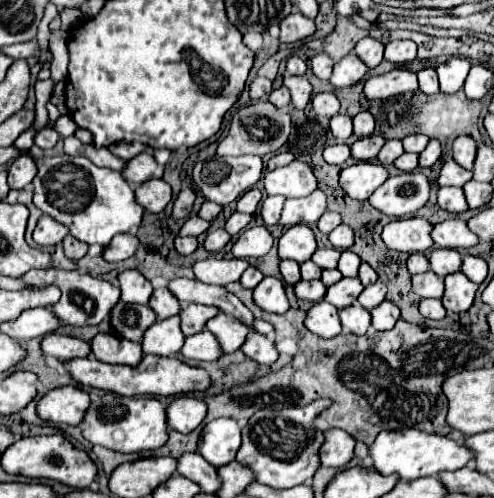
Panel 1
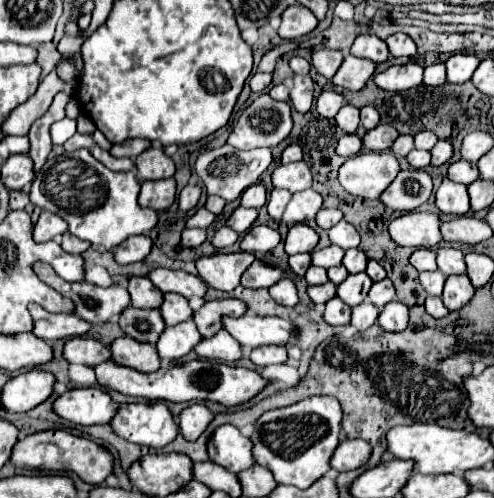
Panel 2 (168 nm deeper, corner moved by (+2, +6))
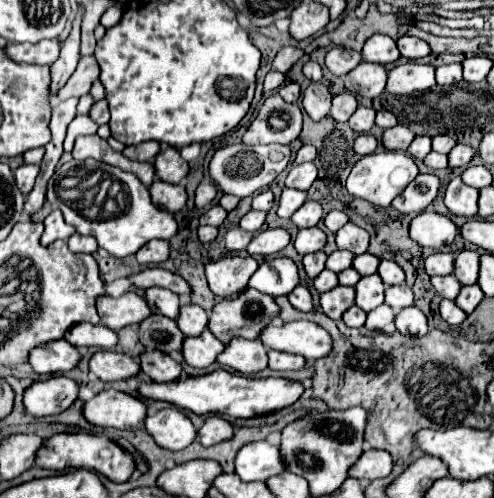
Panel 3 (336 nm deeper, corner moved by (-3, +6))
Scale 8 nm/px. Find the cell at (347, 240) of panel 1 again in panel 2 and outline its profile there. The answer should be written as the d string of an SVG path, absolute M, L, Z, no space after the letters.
M341 220L339 224L329 228L329 238L331 238L331 244L337 244L337 246L341 246L345 250L359 246L357 230L349 222L345 222L345 220Z

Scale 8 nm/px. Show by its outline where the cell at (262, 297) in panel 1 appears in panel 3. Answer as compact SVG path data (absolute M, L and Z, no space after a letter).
M296 286L294 292L288 294L288 300L290 304L296 308L296 310L302 310L302 312L310 312L314 308L312 304L312 294L308 292L308 288L304 286Z

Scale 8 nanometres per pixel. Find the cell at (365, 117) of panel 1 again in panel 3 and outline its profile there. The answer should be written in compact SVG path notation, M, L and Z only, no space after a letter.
M388 110L376 112L376 126L380 126L380 128L386 130L386 128L392 128L396 124L398 124L398 120L396 120L396 116L392 112L388 112Z

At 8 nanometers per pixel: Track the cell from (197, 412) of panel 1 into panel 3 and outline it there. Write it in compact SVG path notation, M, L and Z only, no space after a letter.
M210 416L198 430L198 440L202 446L214 446L226 442L234 436L234 426L222 416Z

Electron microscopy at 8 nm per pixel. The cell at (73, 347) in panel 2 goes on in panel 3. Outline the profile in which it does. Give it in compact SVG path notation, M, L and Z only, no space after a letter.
M100 350L90 360L90 372L94 372L104 382L118 382L118 380L128 380L128 378L138 376L140 364L138 360L126 354L112 352L112 350Z

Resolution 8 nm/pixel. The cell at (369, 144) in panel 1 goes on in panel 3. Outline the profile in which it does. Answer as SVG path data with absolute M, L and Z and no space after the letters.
M394 126L394 128L388 128L384 130L384 136L382 136L382 144L386 150L408 150L408 144L412 144L412 140L416 138L416 134L408 128L408 126Z

